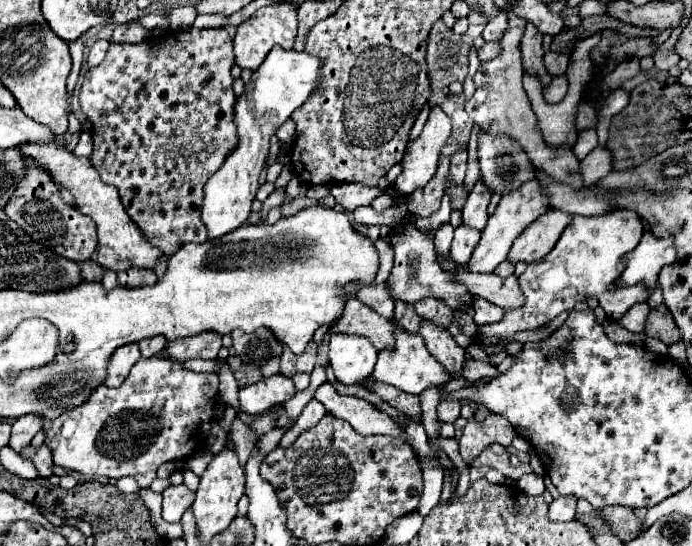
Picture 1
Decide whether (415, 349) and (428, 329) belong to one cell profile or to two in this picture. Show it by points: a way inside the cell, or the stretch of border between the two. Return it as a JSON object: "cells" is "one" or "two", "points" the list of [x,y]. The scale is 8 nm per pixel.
{"cells":"two","points":[[419,334],[424,339],[430,355],[433,355],[453,378]]}

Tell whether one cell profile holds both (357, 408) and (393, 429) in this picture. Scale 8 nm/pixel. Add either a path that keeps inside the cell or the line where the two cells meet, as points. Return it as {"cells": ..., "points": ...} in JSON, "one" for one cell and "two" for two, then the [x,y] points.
{"cells":"one","points":[[373,422]]}

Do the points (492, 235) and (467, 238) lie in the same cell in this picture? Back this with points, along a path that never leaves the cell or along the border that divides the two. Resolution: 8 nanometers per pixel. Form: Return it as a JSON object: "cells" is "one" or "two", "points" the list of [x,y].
{"cells":"two","points":[[464,266],[470,260],[470,257],[472,256],[474,249],[478,246],[478,243],[480,242],[481,232]]}

